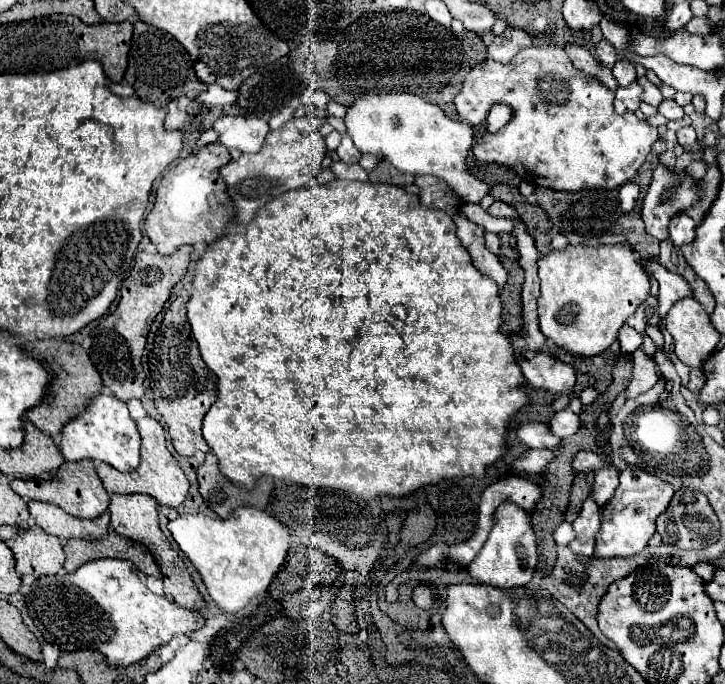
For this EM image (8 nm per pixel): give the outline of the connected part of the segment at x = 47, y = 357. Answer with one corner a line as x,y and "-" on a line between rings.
49,337
49,339
43,339
43,341
27,343
25,351
29,351
29,355
35,355
35,359
47,361
49,367
53,367
53,373
57,375
57,383
63,385
63,389
57,389
57,393
53,393
53,385
51,385
49,397
41,405
33,407
25,415
45,435
57,437
61,433
61,429
65,427
65,423
69,423
71,419
75,419
77,415
81,415
85,411
85,407
91,403
91,399
101,393
101,389
103,389
101,375
95,369
95,365
89,359
89,355
81,349
79,343
71,343
71,341

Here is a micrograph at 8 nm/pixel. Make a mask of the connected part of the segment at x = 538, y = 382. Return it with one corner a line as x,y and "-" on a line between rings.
523,349
521,355
523,355
523,361
519,361
519,367
527,379
527,385
535,389
551,391
555,395
569,397
571,399
569,409
577,413
583,411
581,401
571,395
571,389
575,385
575,371
571,365
551,357
549,353
541,353
541,351

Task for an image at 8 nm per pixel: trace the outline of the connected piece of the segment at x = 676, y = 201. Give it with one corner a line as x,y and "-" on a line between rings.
659,163
657,169
653,171
653,183
643,199
641,217
645,221
645,229
661,241
669,239
669,219
673,219
673,215
679,215
685,209
693,207
699,199
701,199
701,181
699,179
693,179
683,169
673,171
673,169
667,169
663,163

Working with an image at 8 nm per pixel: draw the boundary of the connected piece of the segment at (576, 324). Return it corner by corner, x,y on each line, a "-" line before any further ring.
567,245
563,251
549,251
539,261
541,297
539,297
539,325
541,333
555,341
555,345
575,353
593,357
603,353
615,339
621,325
635,313
635,309
649,295
649,275
643,271
635,251
629,245

